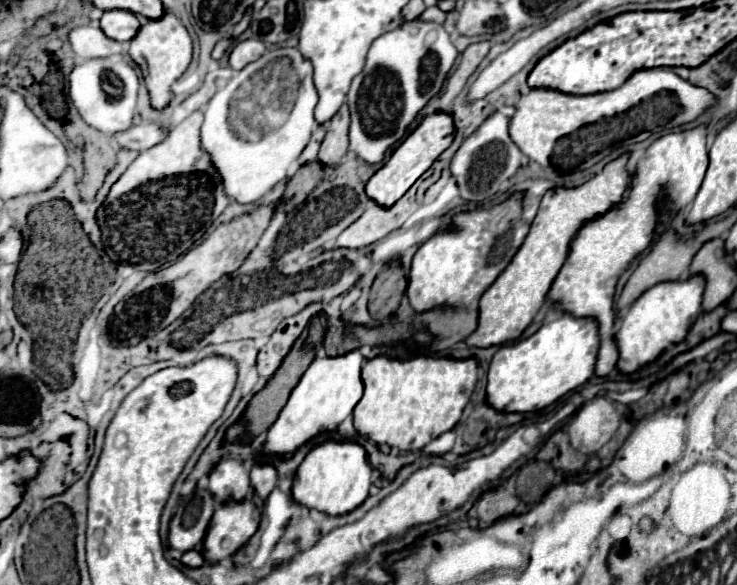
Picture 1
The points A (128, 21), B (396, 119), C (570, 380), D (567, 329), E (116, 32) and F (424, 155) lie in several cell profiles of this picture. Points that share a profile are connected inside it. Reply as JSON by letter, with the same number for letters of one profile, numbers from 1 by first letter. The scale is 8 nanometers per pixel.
{"A":1,"B":2,"C":3,"D":3,"E":1,"F":4}

